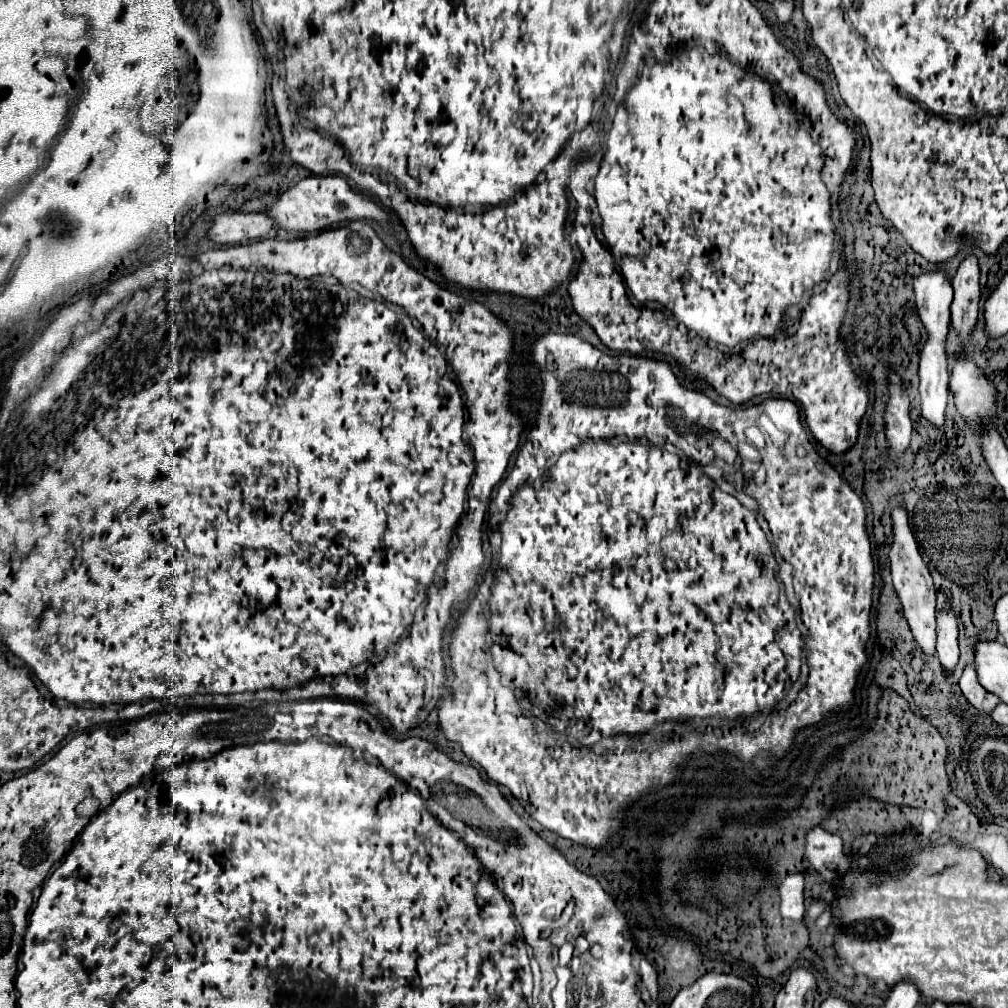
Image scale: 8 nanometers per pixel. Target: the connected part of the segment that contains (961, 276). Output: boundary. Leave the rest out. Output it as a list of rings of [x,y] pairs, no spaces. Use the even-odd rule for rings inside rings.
[[[965,255],[961,261],[955,277],[953,277],[953,289],[955,297],[951,303],[951,325],[959,331],[959,341],[967,343],[969,333],[973,331],[977,323],[979,313],[979,261],[975,255]]]

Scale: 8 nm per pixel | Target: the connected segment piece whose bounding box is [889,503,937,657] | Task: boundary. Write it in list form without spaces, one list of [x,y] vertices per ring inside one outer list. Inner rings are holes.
[[[897,503],[893,507],[891,521],[893,521],[893,545],[889,551],[889,563],[891,563],[893,587],[903,605],[903,613],[905,613],[905,619],[911,627],[915,641],[919,643],[925,655],[933,657],[937,655],[937,649],[935,649],[937,647],[937,591],[933,585],[933,577],[919,555],[919,545],[909,527],[909,511],[905,503]]]

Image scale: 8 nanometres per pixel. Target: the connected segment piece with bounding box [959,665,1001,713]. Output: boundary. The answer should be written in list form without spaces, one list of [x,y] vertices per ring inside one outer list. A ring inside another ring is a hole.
[[[973,665],[965,667],[965,671],[963,671],[961,679],[959,679],[959,687],[961,687],[965,699],[967,699],[975,709],[985,711],[985,713],[991,713],[993,707],[997,707],[997,703],[1001,701],[1001,699],[997,699],[997,695],[985,691],[985,689],[979,685],[977,673],[975,673],[975,667],[973,667]]]

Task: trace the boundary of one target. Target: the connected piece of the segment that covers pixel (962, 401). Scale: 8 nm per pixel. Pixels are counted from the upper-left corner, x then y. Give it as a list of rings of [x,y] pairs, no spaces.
[[[957,361],[949,381],[957,411],[965,421],[987,417],[995,409],[995,387],[971,361]]]

